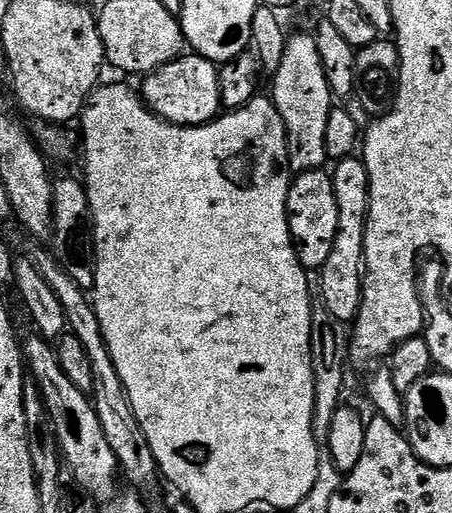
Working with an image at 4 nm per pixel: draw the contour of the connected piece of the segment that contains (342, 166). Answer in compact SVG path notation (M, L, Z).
M360 156L339 159L333 166L336 167L331 167L330 173L334 184L334 200L338 200L338 236L334 236L334 248L318 273L322 280L322 300L326 300L330 316L334 316L334 320L341 324L352 324L356 321L364 295L364 249L370 208L370 176Z

